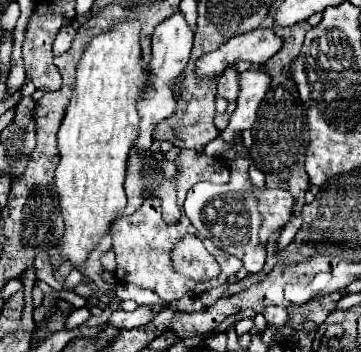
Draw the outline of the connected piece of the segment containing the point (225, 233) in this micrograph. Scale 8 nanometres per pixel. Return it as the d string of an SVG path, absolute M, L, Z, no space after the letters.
M243 142L233 144L233 148L237 152L237 160L231 169L229 182L221 186L211 182L197 182L187 192L185 214L201 236L209 238L217 248L237 256L243 262L247 274L257 274L265 264L265 246L261 246L259 240L261 214L257 210L257 196L253 194L253 184L248 173L251 162L248 158L243 158L243 154L248 150L243 146Z

